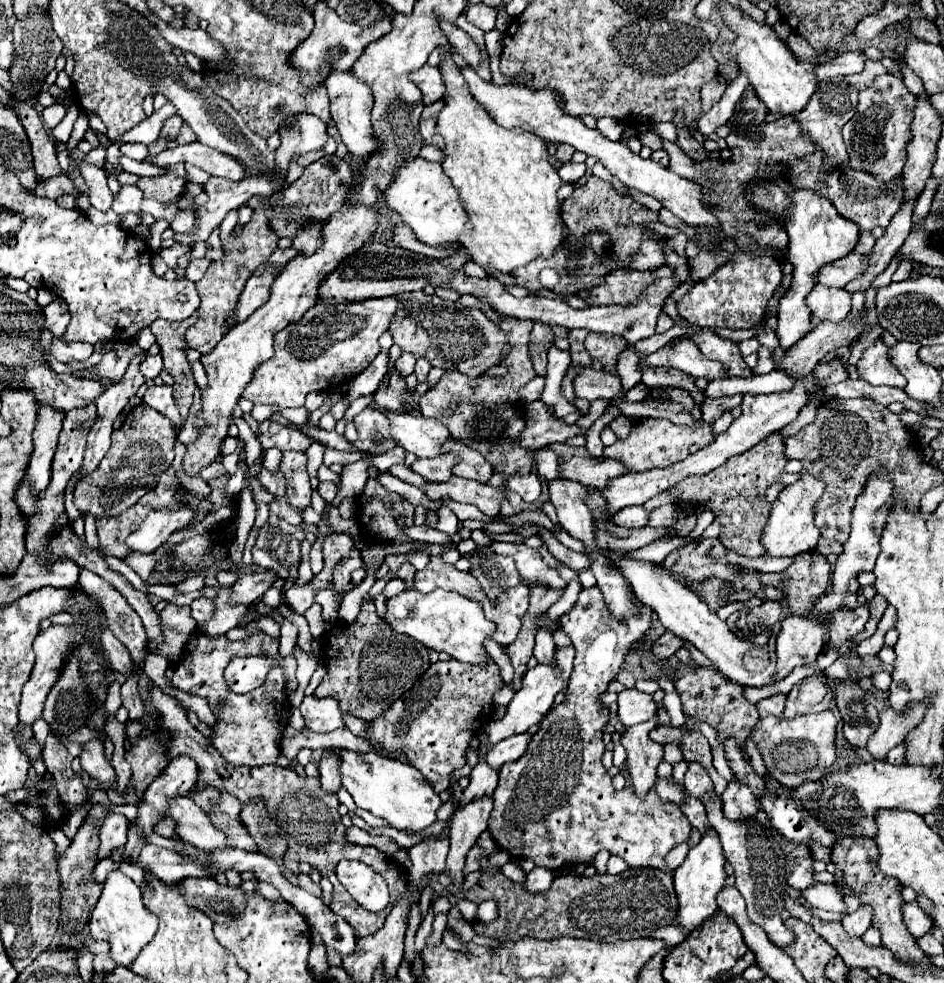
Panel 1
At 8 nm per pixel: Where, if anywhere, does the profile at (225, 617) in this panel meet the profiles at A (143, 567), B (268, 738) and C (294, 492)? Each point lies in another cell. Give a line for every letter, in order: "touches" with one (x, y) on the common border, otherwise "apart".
A: apart
B: touches (211, 635)
C: apart

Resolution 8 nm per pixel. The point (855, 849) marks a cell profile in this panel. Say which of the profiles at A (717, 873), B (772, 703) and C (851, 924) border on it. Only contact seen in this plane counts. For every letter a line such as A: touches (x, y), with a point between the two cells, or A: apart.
A: apart
B: apart
C: touches (872, 908)

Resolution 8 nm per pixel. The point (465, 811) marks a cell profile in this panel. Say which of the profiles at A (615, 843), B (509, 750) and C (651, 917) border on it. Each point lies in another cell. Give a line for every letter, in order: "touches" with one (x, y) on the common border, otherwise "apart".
A: touches (490, 811)
B: apart
C: touches (480, 834)

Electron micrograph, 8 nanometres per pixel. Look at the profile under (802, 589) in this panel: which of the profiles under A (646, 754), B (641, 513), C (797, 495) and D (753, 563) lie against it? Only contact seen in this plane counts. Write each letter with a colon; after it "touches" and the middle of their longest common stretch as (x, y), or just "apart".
A: apart
B: apart
C: touches (804, 552)
D: touches (780, 571)

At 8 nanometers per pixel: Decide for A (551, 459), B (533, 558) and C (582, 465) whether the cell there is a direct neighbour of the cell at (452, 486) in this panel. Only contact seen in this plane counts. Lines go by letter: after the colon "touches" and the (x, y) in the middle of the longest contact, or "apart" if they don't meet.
A: apart
B: apart
C: apart

